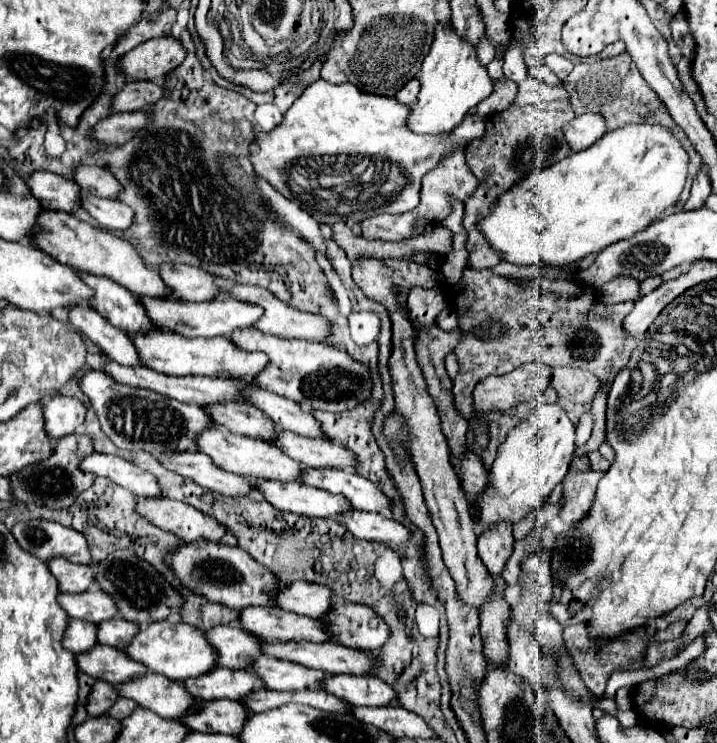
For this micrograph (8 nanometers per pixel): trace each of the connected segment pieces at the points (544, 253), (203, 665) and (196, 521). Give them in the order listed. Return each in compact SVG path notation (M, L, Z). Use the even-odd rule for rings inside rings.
M600 115L574 117L564 125L564 139L572 155L540 173L530 171L496 199L488 217L478 223L478 231L504 261L522 267L578 263L590 253L630 239L678 201L686 181L688 155L668 129L638 123L604 133Z
M170 621L150 623L148 627L142 627L134 635L132 643L128 643L122 651L130 659L142 663L148 671L164 675L172 681L184 681L196 675L204 675L204 671L216 667L216 653L212 651L212 647L208 647L204 633L200 629L188 627L186 623L172 623L172 625Z
M148 497L136 499L136 513L148 519L152 525L174 533L182 541L200 541L200 539L222 539L226 533L224 527L212 523L208 515L196 511L192 505L166 499L166 497Z

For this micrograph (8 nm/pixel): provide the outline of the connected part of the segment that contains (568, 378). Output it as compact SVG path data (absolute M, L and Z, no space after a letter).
M552 367L550 385L560 397L582 405L592 403L596 391L600 389L600 381L596 375L580 371L576 367Z

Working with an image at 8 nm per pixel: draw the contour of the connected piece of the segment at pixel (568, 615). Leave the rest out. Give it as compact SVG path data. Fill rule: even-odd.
M554 603L550 607L550 615L556 617L562 625L566 625L570 619L572 619L572 611L570 611L570 605L564 605L564 603Z

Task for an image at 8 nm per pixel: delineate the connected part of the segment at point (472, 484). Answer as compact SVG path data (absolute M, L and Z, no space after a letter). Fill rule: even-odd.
M466 449L458 457L450 455L450 463L452 463L452 469L456 471L456 475L460 479L462 491L470 499L474 499L486 487L486 479L488 479L488 471L482 467L480 457Z

